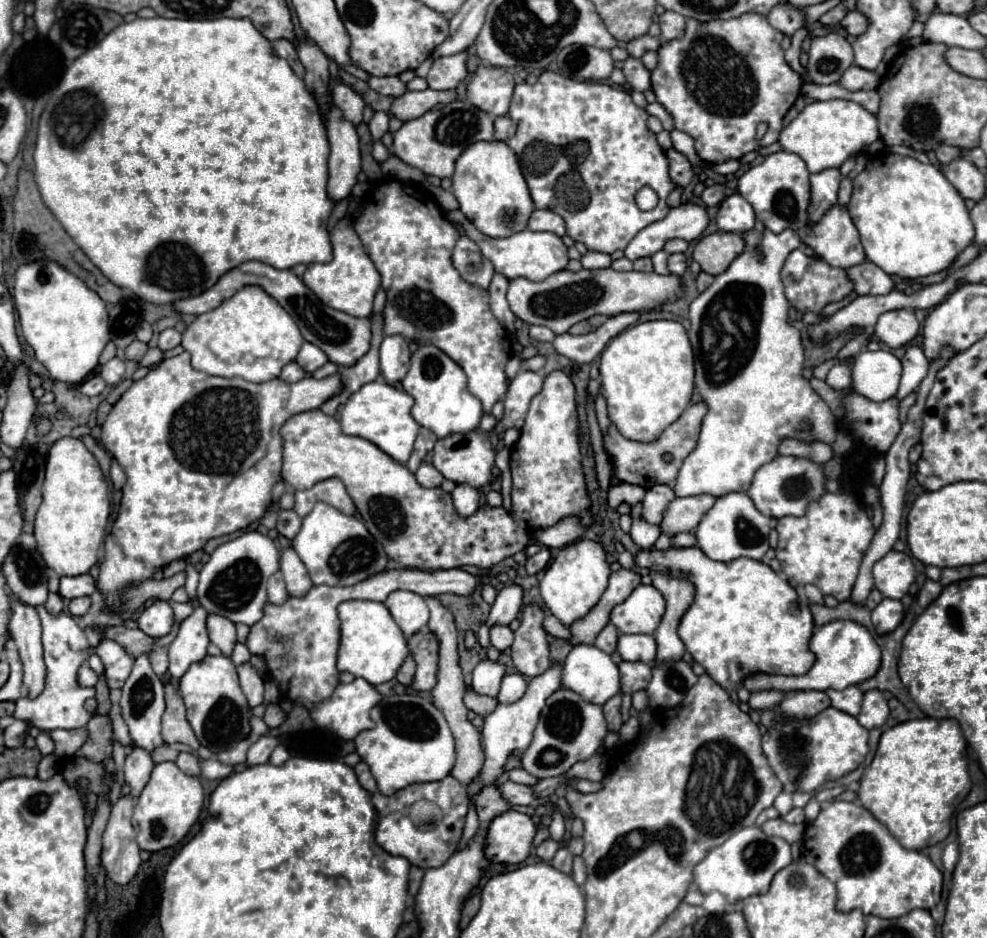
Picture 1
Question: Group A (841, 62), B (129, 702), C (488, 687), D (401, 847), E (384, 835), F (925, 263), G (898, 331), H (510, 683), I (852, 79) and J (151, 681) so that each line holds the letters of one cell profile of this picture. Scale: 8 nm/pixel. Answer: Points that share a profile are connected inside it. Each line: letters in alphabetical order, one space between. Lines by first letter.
A
B J
C
D E
F
G
H
I

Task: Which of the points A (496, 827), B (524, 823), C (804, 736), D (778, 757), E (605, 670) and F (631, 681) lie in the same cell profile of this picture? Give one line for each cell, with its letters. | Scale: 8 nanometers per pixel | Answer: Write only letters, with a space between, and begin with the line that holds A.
A B
C D
E
F

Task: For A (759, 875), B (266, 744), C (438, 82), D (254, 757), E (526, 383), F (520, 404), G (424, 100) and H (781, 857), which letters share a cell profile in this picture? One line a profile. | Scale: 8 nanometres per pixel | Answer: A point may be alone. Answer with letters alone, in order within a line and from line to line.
A H
B D
C
E F
G

